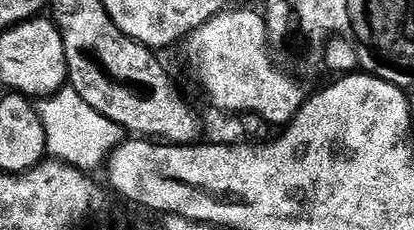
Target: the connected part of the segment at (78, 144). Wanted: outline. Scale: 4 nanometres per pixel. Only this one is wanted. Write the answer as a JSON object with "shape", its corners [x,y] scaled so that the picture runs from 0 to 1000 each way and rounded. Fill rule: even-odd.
{"shape":[[[159,378],[145,404],[106,426],[97,443],[99,513],[104,517],[104,552],[114,570],[114,665],[121,687],[152,700],[159,717],[176,717],[186,735],[208,743],[227,743],[256,713],[273,674],[273,652],[292,626],[297,609],[297,570],[278,535],[268,535],[268,517],[258,517],[249,500],[239,500],[239,483],[229,483],[220,465],[220,448],[200,448],[200,430],[188,413],[174,378]]]}

